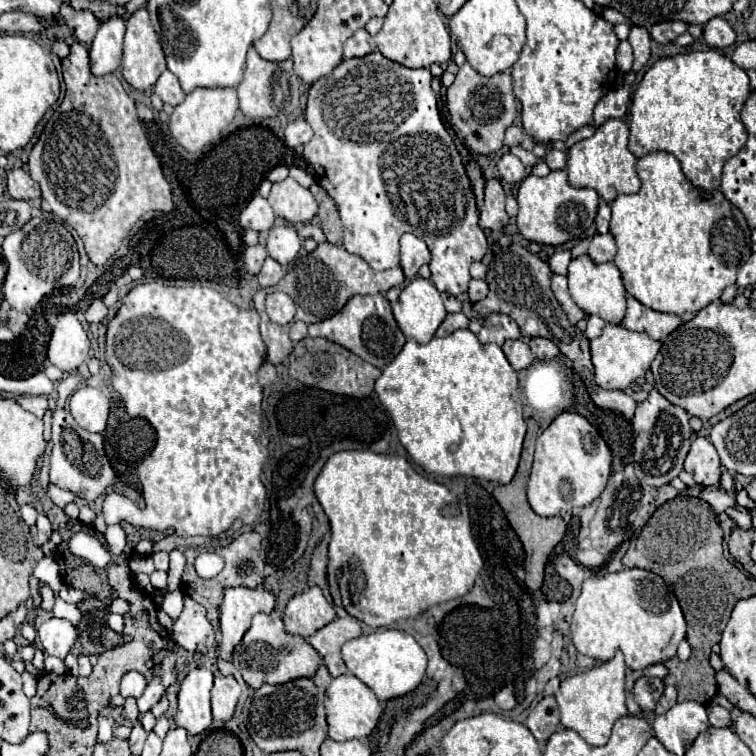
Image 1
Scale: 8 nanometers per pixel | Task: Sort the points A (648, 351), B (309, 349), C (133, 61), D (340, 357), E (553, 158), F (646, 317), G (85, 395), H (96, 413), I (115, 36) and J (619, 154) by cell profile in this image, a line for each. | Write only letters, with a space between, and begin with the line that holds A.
A
B D
C
E
F
G H
I
J

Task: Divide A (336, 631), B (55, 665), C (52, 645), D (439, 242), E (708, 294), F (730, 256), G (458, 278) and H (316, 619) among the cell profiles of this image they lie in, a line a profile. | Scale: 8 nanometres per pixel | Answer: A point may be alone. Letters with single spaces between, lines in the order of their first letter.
A
B
C
D G
E F
H

